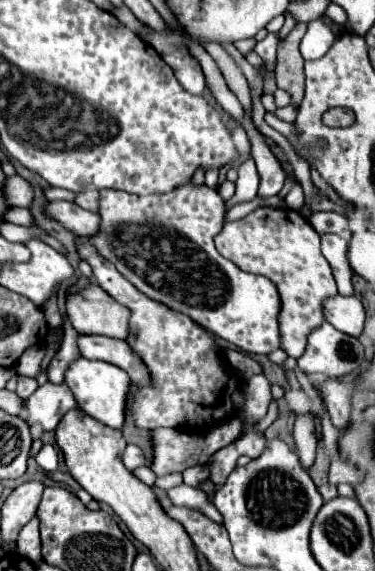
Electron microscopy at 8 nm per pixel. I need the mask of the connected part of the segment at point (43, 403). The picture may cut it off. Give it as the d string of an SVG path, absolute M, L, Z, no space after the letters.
M47 381L25 401L23 419L29 425L41 423L45 431L53 431L57 423L63 419L63 415L73 409L79 409L79 405L75 405L75 399L71 397L67 385L51 385Z

